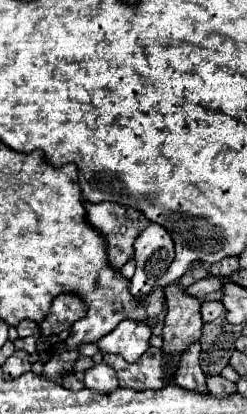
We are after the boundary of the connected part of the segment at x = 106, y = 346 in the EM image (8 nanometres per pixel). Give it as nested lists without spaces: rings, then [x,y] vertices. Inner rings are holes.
[[[126,319],[110,335],[102,337],[102,341],[98,341],[96,345],[104,353],[122,355],[128,363],[134,363],[150,347],[150,337],[152,337],[150,325]]]

